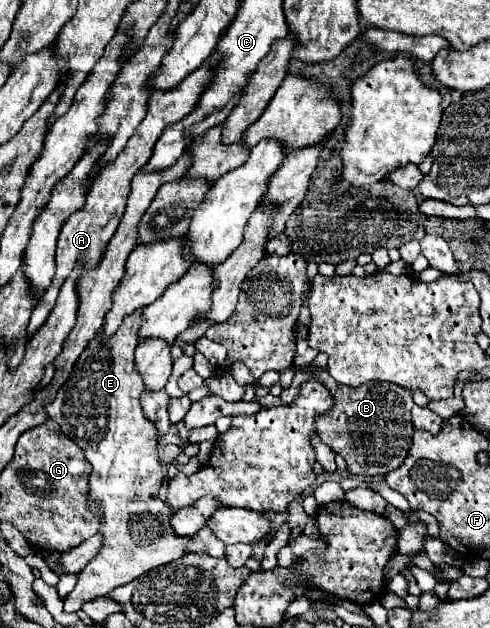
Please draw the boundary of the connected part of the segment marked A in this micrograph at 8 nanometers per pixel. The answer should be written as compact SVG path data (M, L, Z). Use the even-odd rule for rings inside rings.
M203 62L195 72L191 72L179 86L175 86L169 92L153 92L153 96L149 98L147 104L147 114L141 120L141 124L137 126L135 134L129 138L129 142L125 144L125 148L119 152L119 156L109 162L99 176L93 180L93 188L89 188L89 196L85 200L85 208L81 208L81 212L73 212L73 216L69 216L69 220L65 220L59 240L57 240L57 256L55 256L55 276L51 286L47 288L47 292L41 296L41 300L37 302L37 308L31 314L31 324L27 328L27 338L33 338L33 332L37 332L37 328L41 328L41 324L45 324L49 312L55 306L57 294L61 284L65 282L65 278L71 274L71 270L77 266L77 262L81 262L81 274L91 272L93 268L97 268L97 264L101 262L101 256L109 244L109 240L113 238L117 224L123 216L125 210L125 202L127 202L127 194L129 194L129 184L131 178L137 174L137 170L141 166L147 164L153 146L157 142L157 138L161 136L163 128L171 122L181 120L185 114L189 114L195 104L197 104L197 96L203 92L203 86L209 80L209 64Z

